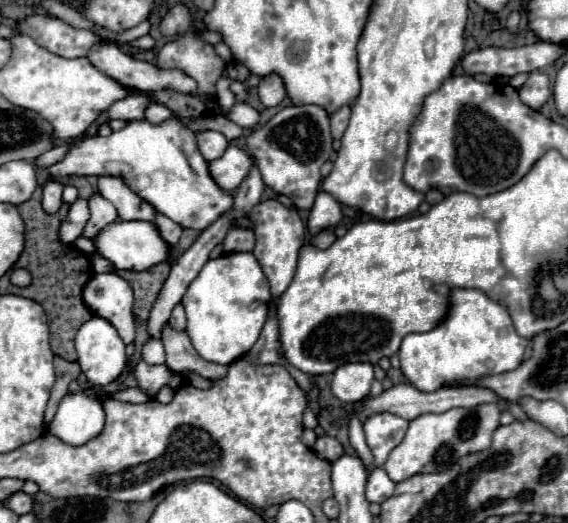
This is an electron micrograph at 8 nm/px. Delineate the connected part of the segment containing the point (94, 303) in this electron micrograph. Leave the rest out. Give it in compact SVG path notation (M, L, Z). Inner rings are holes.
M115 272L93 274L83 290L85 304L101 318L109 320L125 344L135 340L135 318L133 318L133 290Z

